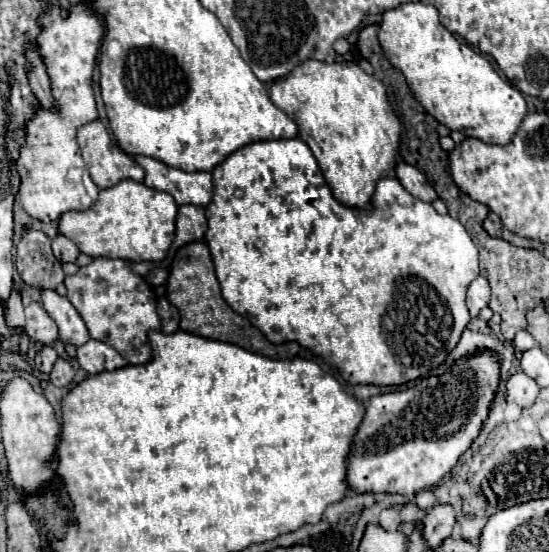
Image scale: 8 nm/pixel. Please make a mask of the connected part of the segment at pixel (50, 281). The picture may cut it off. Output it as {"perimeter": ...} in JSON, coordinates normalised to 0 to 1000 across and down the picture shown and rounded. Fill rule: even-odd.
{"perimeter":[[[55,417],[29,442],[29,489],[47,518],[69,525],[102,525],[113,507],[113,478],[98,467],[91,431],[80,420]]]}

